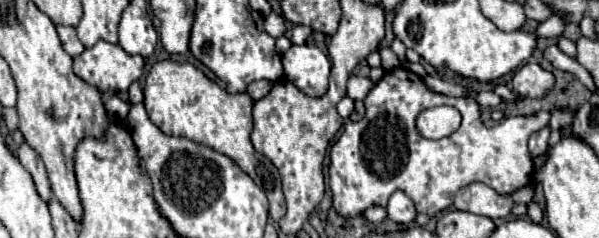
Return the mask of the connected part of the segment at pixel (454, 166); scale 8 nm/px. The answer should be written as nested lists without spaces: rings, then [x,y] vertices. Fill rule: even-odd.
[[[404,67],[386,71],[370,89],[364,105],[364,119],[346,123],[330,149],[328,183],[332,189],[332,207],[344,219],[354,219],[372,205],[386,207],[394,191],[404,191],[414,201],[418,213],[430,217],[448,209],[454,193],[470,183],[484,183],[500,195],[514,193],[532,181],[534,165],[526,145],[528,137],[550,123],[550,113],[538,111],[530,117],[502,119],[488,129],[480,119],[474,99],[432,93],[416,73]],[[436,105],[456,107],[462,115],[462,125],[452,135],[430,141],[418,135],[414,121],[420,111]]]

